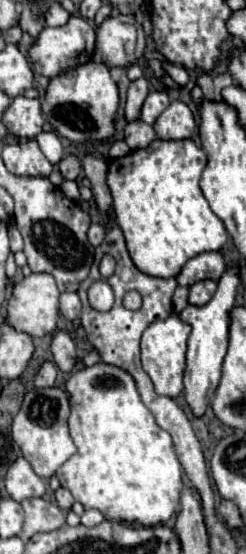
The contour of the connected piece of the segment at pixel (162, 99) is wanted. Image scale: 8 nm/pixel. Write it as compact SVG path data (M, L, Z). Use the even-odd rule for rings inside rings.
M152 91L152 93L146 97L144 105L142 105L140 119L152 125L152 123L158 119L158 115L168 107L168 103L170 103L170 99L168 99L168 95L166 95L164 91Z

